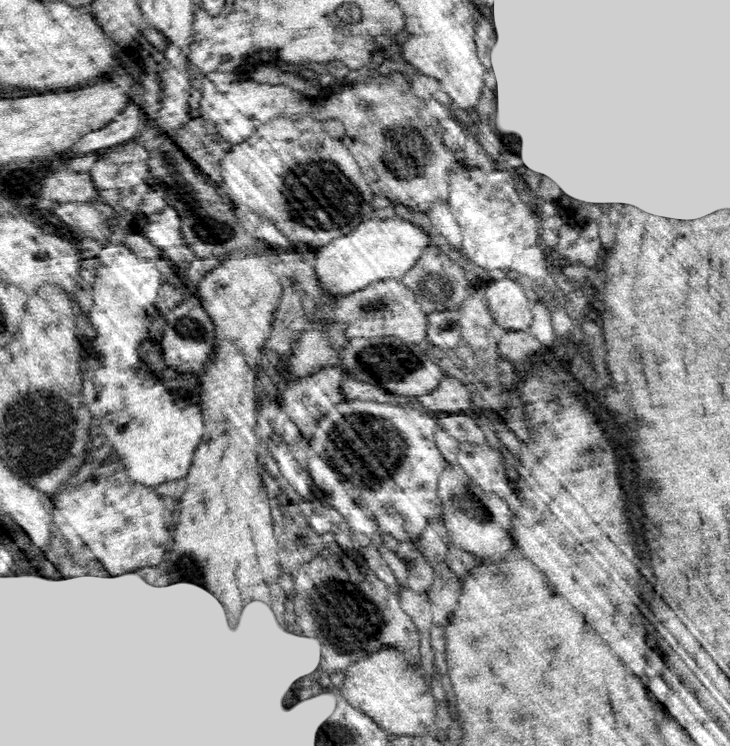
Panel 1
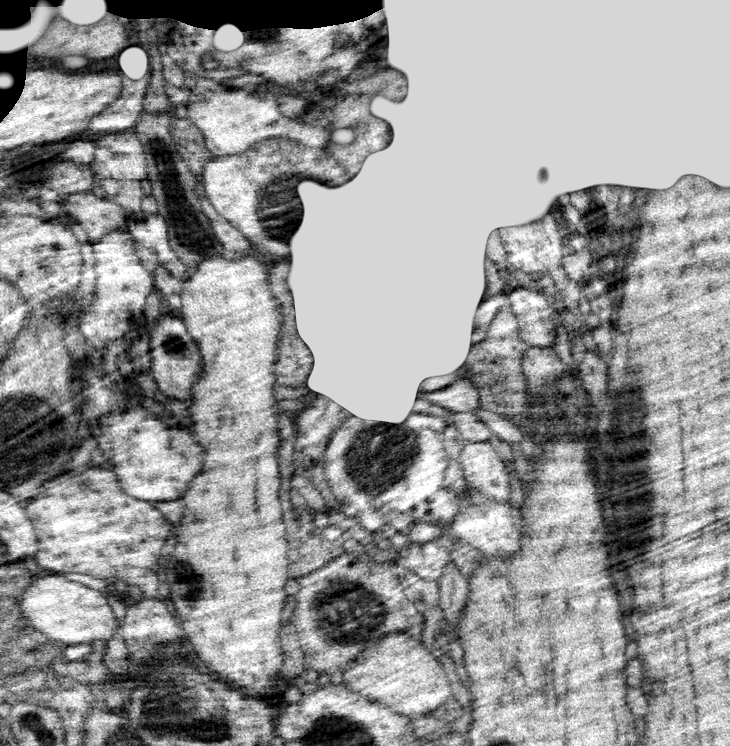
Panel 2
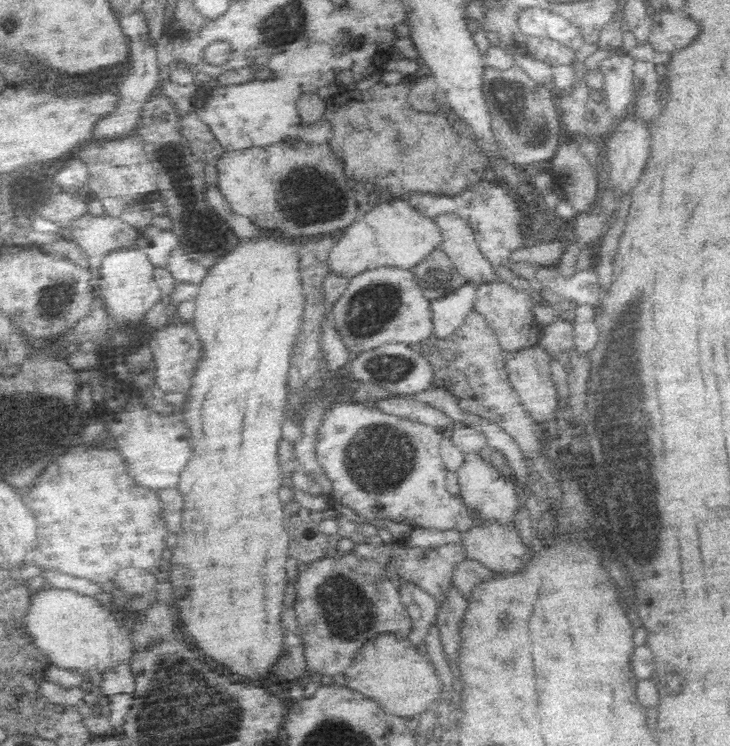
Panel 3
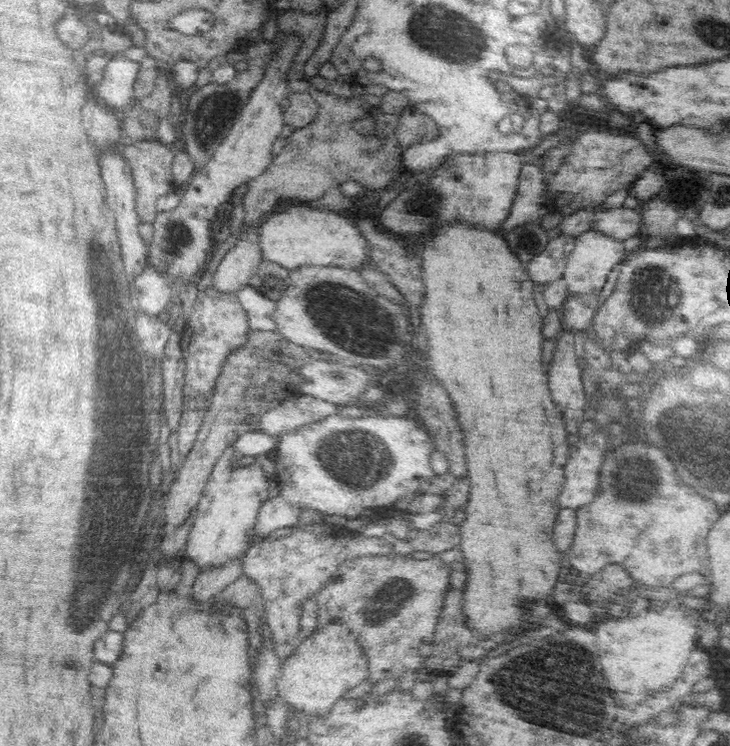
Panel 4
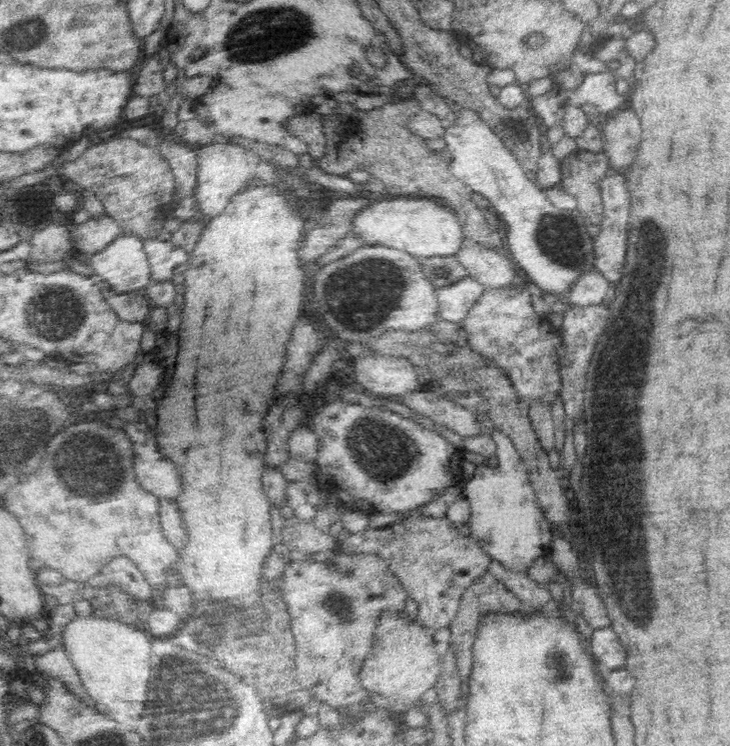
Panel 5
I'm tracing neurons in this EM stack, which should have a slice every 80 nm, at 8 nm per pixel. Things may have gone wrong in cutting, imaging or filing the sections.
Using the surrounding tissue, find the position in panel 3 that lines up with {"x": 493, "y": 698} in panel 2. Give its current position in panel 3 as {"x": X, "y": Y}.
{"x": 486, "y": 699}

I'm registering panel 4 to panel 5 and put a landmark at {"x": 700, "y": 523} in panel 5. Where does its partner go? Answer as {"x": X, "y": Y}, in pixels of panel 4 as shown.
{"x": 22, "y": 543}

